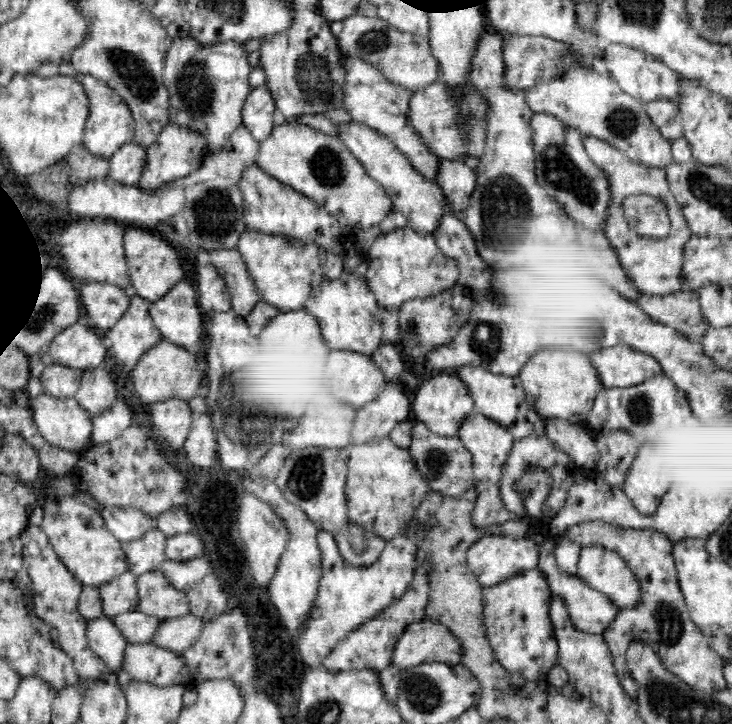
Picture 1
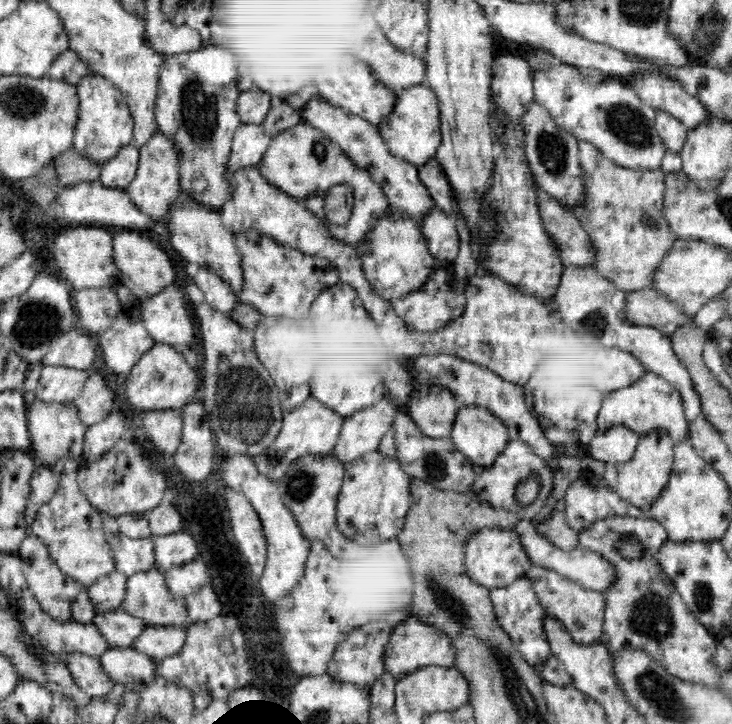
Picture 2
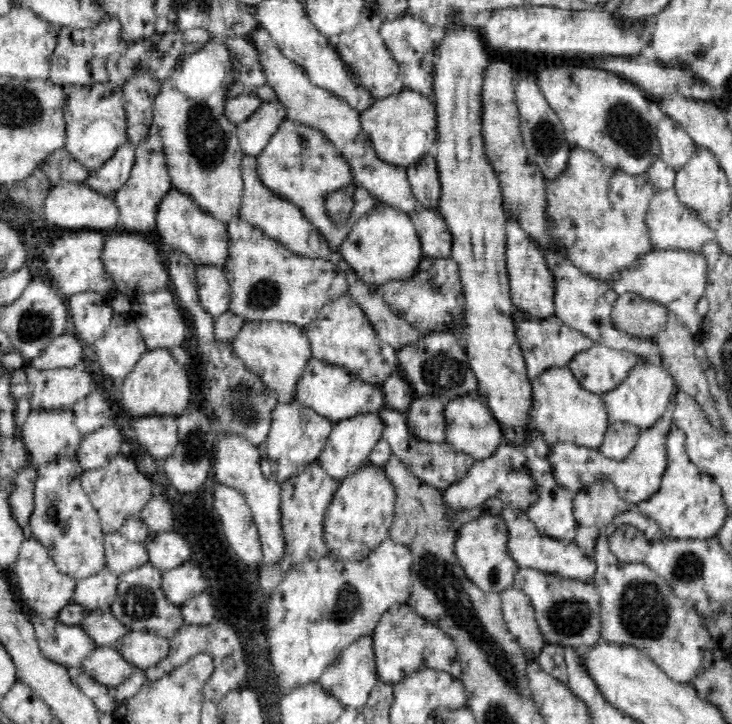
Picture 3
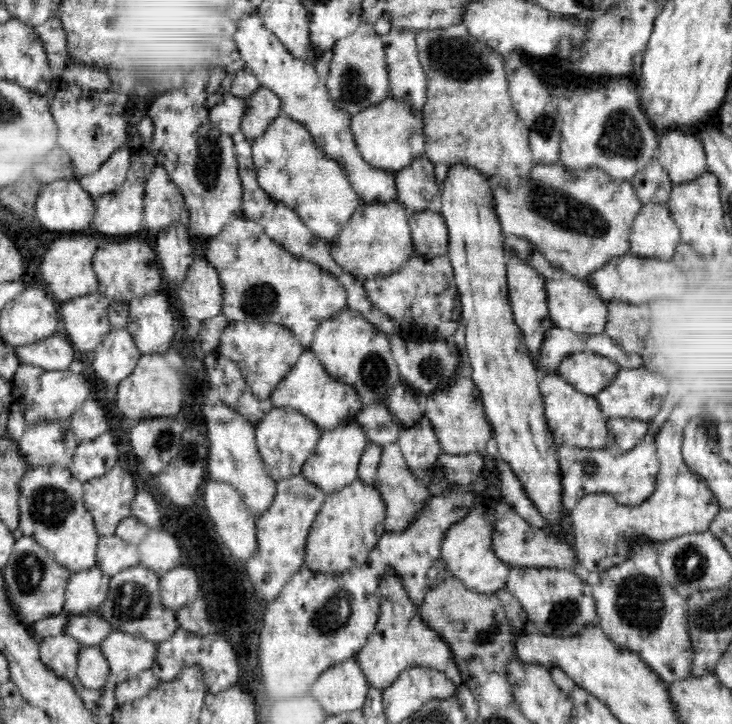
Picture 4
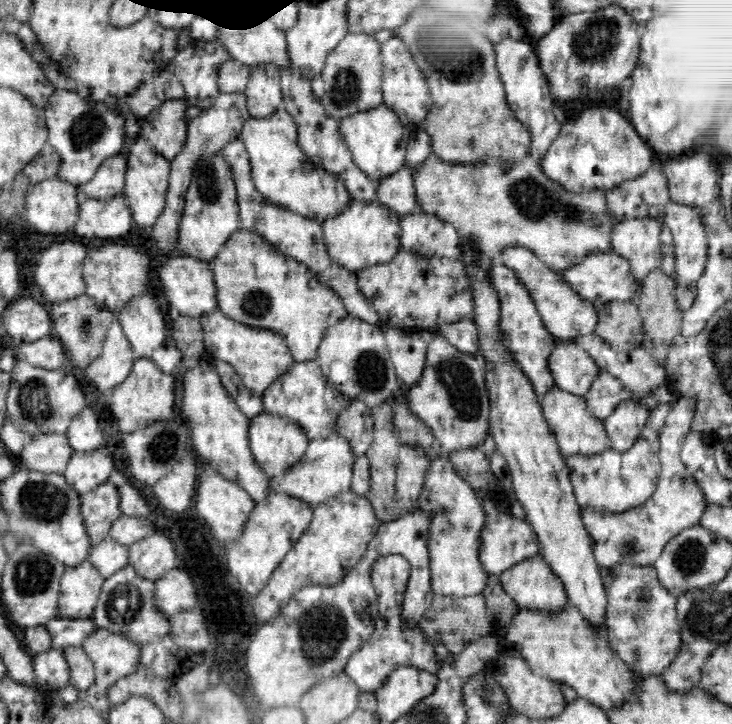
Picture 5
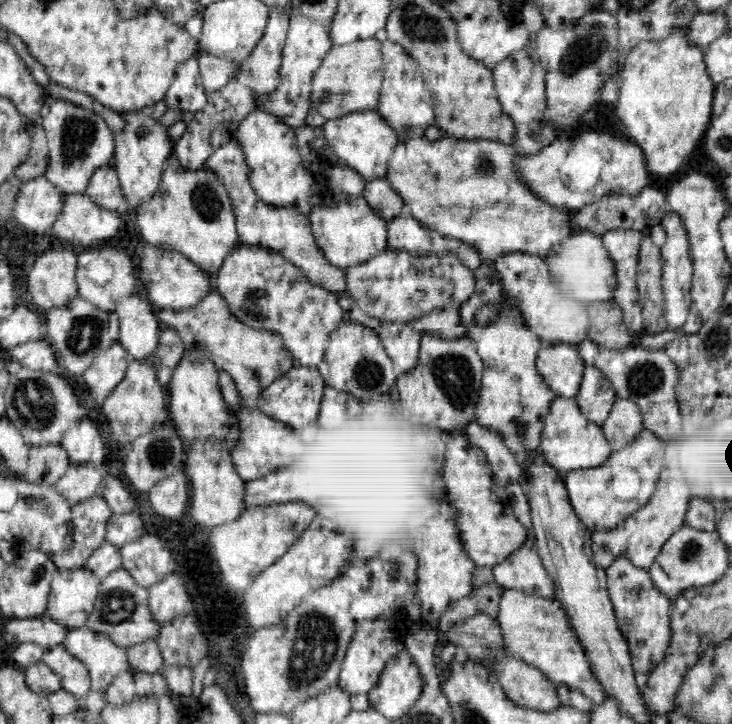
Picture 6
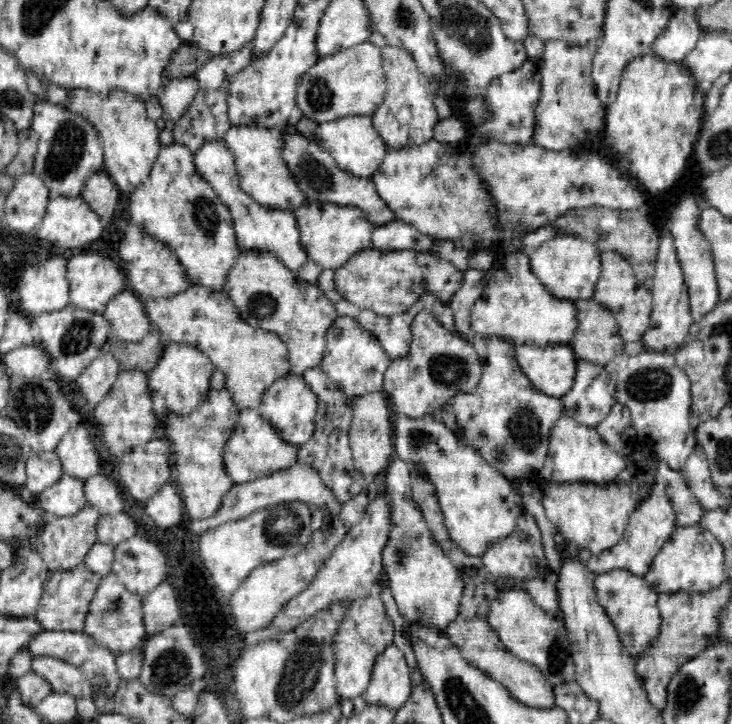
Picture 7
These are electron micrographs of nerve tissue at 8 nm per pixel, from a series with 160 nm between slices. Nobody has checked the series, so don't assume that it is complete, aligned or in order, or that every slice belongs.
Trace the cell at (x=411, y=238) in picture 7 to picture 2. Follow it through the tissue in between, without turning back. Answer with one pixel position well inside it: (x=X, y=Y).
(x=441, y=231)

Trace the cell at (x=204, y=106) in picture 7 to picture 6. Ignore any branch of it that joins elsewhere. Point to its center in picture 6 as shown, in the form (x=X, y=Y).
(x=217, y=123)

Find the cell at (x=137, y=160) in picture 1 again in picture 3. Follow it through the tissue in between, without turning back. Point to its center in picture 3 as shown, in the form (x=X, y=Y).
(x=107, y=180)

